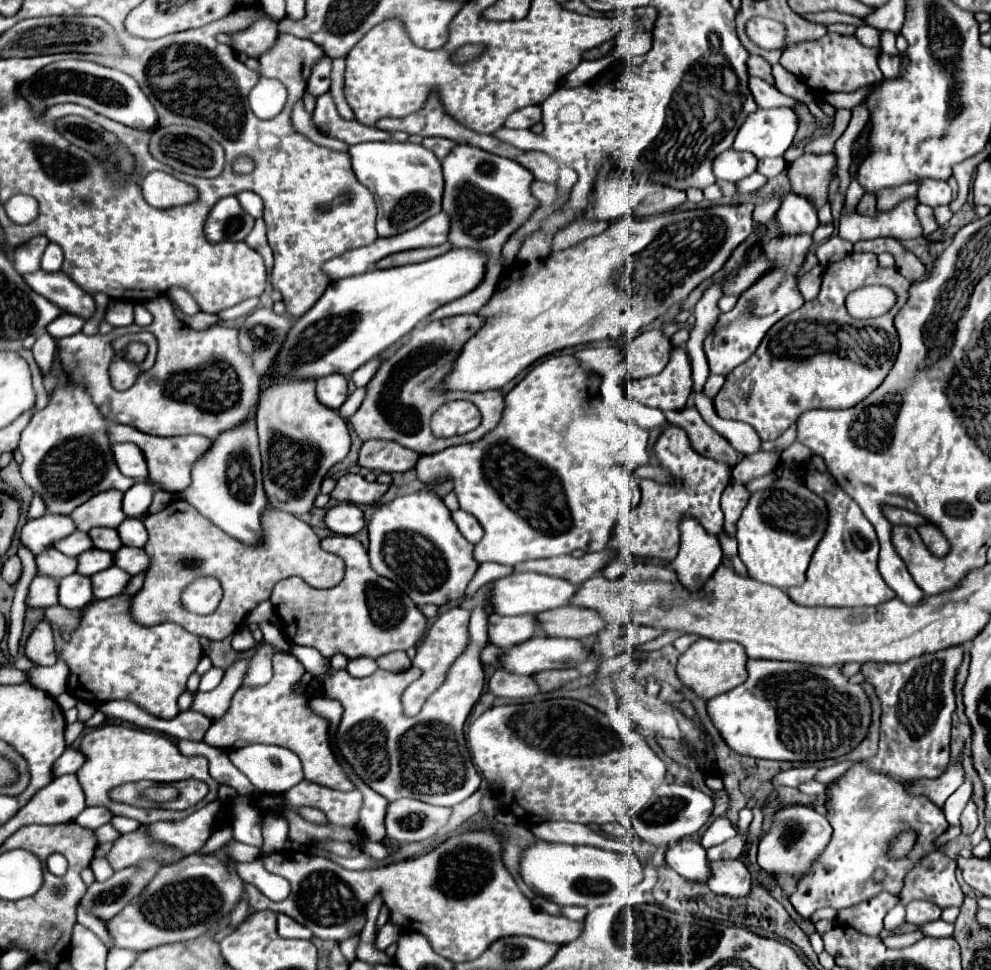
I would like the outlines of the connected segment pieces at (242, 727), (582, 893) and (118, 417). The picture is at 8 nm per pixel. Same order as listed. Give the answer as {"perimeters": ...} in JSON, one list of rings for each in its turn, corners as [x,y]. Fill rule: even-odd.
{"perimeters":[[[[278,651],[272,657],[272,663],[274,663],[274,677],[266,685],[256,689],[240,687],[232,697],[228,713],[210,725],[204,741],[220,749],[234,749],[250,743],[268,743],[286,747],[300,757],[304,765],[304,777],[308,781],[314,781],[330,789],[354,789],[354,785],[348,781],[330,749],[328,723],[320,717],[314,717],[308,711],[306,707],[308,701],[302,691],[294,693],[294,685],[304,675],[302,663],[294,655],[282,651]]],[[[538,841],[528,845],[528,849],[522,853],[520,873],[524,883],[536,895],[544,895],[548,901],[558,903],[560,907],[576,903],[594,909],[632,891],[634,885],[642,881],[642,863],[636,859],[636,855],[622,855],[588,845]]],[[[160,295],[148,301],[154,321],[148,327],[114,327],[106,335],[76,333],[58,341],[62,367],[74,381],[84,381],[86,391],[96,401],[108,421],[132,425],[142,433],[158,437],[198,433],[216,439],[220,433],[250,421],[258,401],[258,377],[250,369],[250,359],[238,349],[238,331],[228,327],[208,327],[196,331],[174,317],[170,301]],[[148,329],[158,339],[158,357],[152,369],[142,371],[126,391],[116,391],[110,383],[108,365],[112,363],[114,337]]]]}

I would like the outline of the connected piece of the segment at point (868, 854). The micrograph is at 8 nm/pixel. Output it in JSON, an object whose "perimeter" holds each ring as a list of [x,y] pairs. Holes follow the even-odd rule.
{"perimeter":[[[962,647],[942,649],[938,653],[908,659],[904,663],[864,663],[860,673],[880,699],[882,725],[878,755],[856,763],[844,777],[836,779],[828,789],[828,821],[834,829],[832,841],[814,865],[810,875],[800,877],[796,893],[790,901],[794,909],[810,919],[822,907],[846,909],[858,905],[880,891],[896,895],[902,889],[904,875],[926,853],[934,851],[934,839],[940,837],[948,821],[940,807],[926,797],[912,797],[900,785],[902,779],[940,777],[950,757],[950,717],[956,709],[952,681],[962,663]],[[914,829],[918,843],[908,859],[888,859],[888,841],[904,831]],[[882,869],[884,879],[874,881],[874,873]]]}

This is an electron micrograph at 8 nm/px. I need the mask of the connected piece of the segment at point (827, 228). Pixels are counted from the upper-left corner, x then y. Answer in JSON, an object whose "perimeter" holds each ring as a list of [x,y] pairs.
{"perimeter":[[[822,223],[822,225],[818,225],[818,229],[812,233],[814,243],[820,243],[820,241],[828,239],[830,235],[834,235],[834,225],[832,225],[832,223]]]}

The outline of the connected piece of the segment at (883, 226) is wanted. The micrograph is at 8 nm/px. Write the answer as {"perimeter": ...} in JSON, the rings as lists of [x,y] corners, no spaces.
{"perimeter":[[[918,197],[900,201],[890,211],[876,211],[876,215],[862,215],[856,207],[840,215],[838,235],[856,243],[878,237],[896,237],[900,241],[922,237],[922,223],[916,217]]]}

